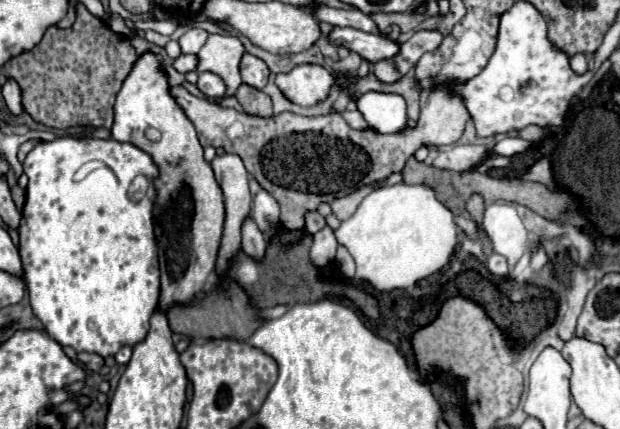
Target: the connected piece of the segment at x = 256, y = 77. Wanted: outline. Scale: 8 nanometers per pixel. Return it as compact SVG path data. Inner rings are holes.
M246 53L242 57L240 73L242 73L242 81L248 83L248 85L252 85L252 87L256 87L256 89L262 89L266 85L268 77L270 77L268 65L262 59L258 59L258 57L250 55L250 53Z

